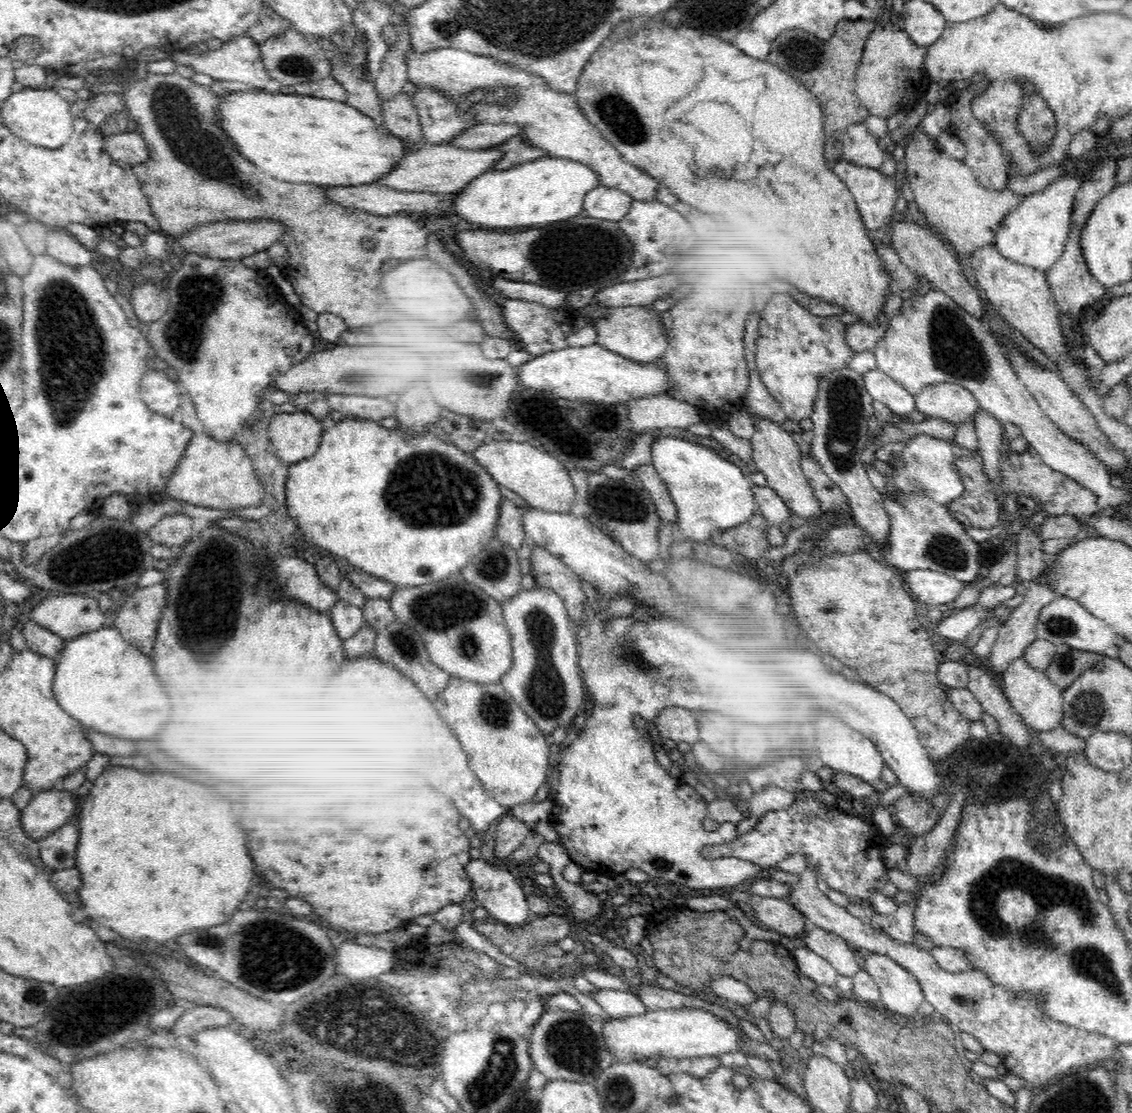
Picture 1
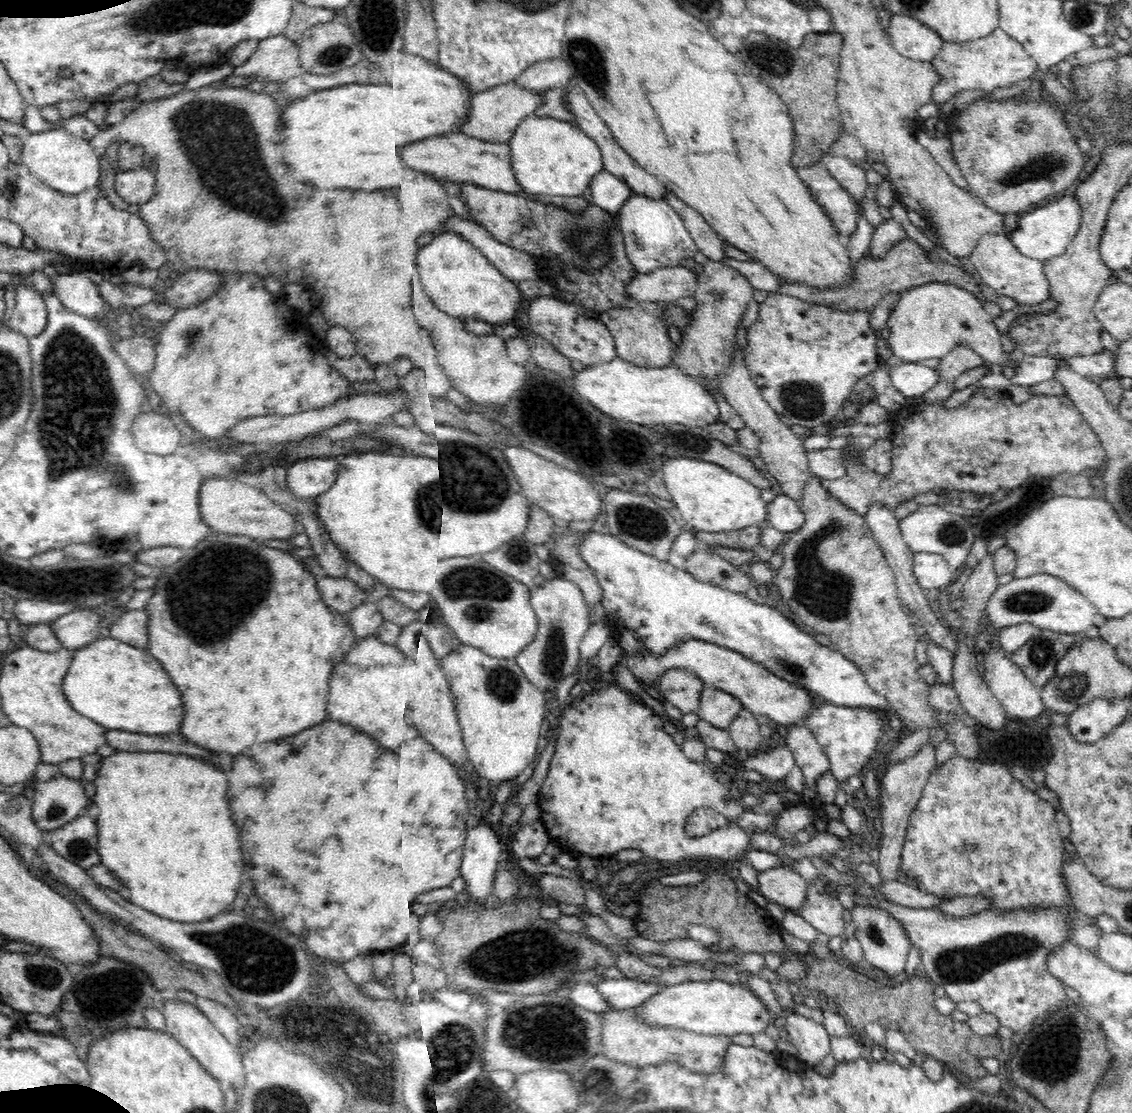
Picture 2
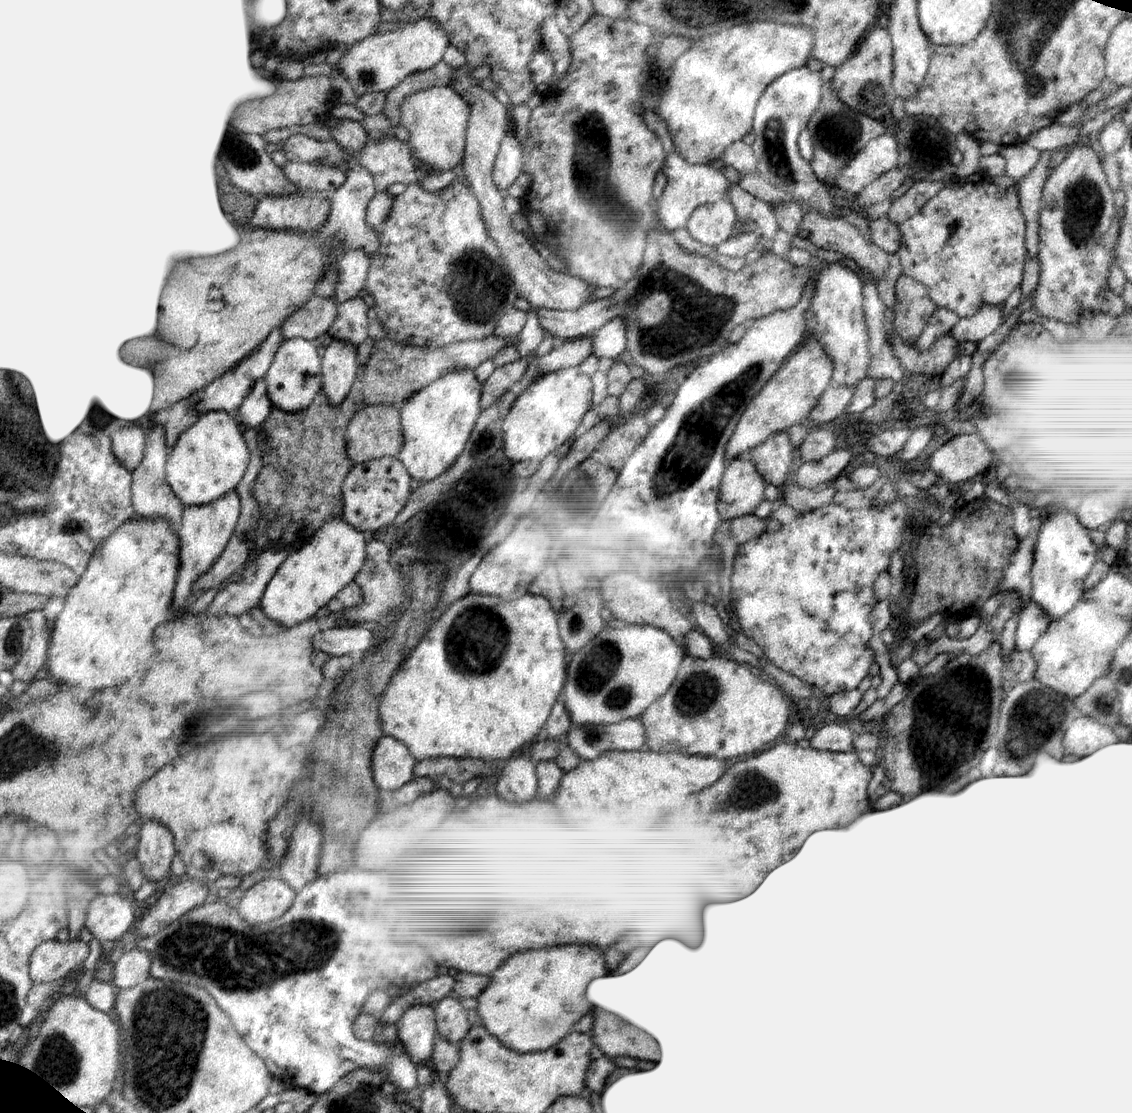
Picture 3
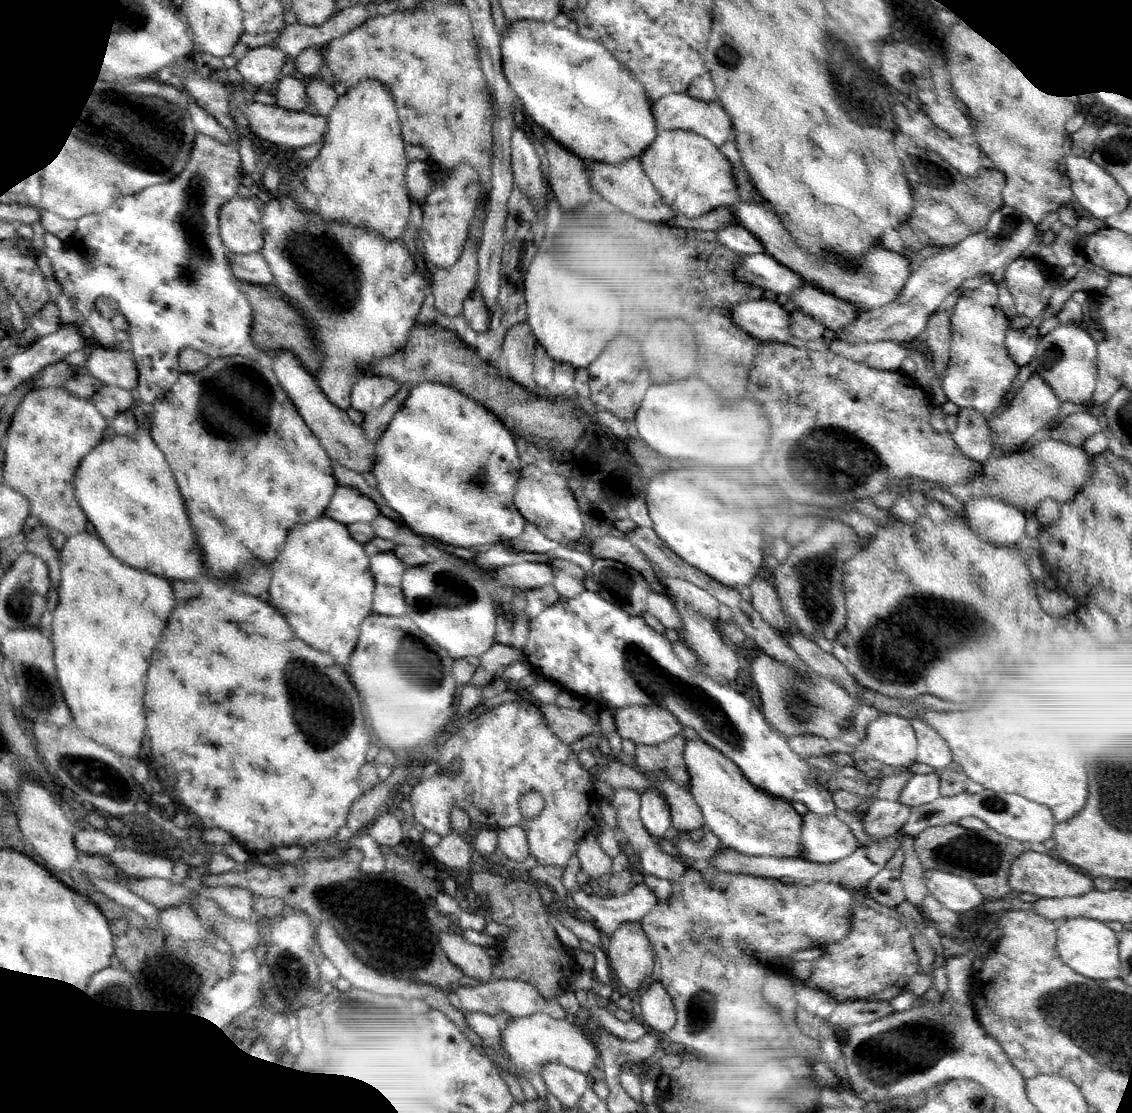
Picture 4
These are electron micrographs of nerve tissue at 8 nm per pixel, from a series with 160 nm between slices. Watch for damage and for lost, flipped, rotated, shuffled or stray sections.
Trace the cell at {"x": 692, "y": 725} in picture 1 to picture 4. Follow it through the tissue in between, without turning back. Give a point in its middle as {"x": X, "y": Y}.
{"x": 645, "y": 726}

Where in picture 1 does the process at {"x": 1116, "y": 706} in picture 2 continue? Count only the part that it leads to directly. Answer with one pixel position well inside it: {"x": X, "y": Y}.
{"x": 1109, "y": 752}

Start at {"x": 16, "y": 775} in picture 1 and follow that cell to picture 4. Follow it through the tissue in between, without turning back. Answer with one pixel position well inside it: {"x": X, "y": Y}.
{"x": 1, "y": 513}

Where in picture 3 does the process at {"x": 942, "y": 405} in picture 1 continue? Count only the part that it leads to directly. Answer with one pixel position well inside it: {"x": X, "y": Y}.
{"x": 542, "y": 285}

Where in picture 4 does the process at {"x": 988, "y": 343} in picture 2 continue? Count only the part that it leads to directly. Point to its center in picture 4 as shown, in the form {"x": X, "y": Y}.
{"x": 1034, "y": 406}

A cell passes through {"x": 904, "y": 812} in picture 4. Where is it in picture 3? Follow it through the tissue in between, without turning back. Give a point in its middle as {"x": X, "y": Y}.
{"x": 834, "y": 234}

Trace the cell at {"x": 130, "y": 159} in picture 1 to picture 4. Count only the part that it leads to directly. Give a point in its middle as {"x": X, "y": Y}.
{"x": 314, "y": 5}

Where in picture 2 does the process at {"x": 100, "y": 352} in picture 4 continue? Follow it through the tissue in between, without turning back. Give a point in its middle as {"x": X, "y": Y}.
{"x": 30, "y": 611}

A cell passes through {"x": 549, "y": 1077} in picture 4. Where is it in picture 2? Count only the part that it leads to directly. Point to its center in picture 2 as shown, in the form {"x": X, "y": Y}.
{"x": 813, "y": 1042}

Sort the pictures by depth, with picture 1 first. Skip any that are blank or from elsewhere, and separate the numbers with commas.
1, 2, 3, 4

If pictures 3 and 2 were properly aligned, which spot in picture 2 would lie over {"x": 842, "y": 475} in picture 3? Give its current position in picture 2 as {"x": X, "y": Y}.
{"x": 729, "y": 771}

